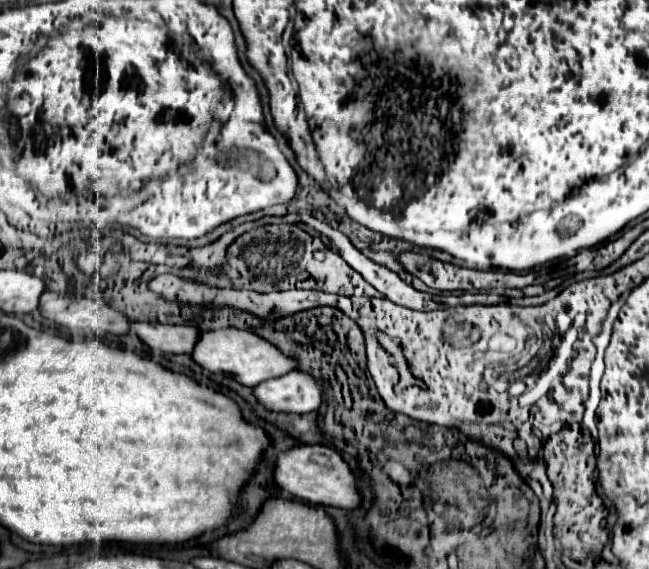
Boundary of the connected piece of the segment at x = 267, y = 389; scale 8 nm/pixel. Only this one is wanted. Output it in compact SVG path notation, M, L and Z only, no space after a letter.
M290 371L282 377L268 379L254 389L258 401L270 411L310 413L322 405L322 389L306 371Z

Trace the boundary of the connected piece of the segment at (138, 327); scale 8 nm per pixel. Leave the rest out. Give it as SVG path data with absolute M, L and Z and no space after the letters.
M134 323L134 335L138 335L152 349L160 349L166 353L192 353L194 345L200 339L200 331L190 325L162 325L162 323Z

